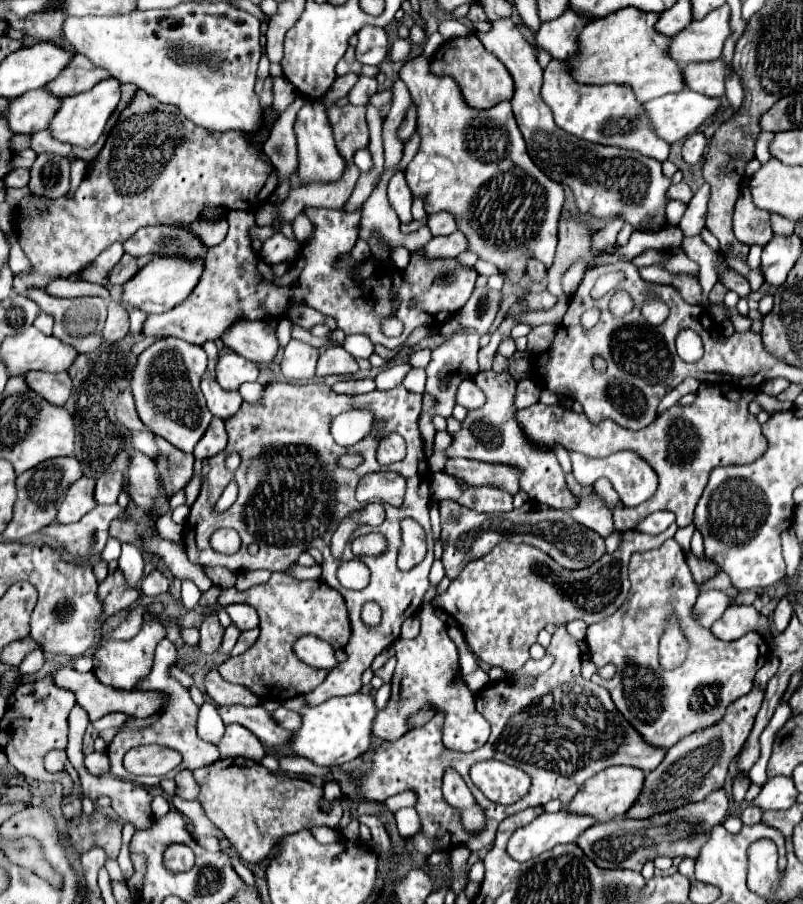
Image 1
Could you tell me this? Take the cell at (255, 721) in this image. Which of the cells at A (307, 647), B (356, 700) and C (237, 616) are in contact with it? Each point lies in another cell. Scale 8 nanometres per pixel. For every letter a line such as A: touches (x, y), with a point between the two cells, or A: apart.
A: apart
B: touches (285, 743)
C: apart

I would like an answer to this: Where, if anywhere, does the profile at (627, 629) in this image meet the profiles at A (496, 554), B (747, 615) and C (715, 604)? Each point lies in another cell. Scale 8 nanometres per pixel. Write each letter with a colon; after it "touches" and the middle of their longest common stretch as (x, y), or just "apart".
A: touches (629, 579)
B: touches (732, 640)
C: touches (694, 617)

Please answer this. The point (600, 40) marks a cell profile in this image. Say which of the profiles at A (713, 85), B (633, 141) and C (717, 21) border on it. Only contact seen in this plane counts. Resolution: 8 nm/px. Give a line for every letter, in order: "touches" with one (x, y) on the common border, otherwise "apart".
A: touches (682, 77)
B: touches (601, 84)
C: touches (670, 56)

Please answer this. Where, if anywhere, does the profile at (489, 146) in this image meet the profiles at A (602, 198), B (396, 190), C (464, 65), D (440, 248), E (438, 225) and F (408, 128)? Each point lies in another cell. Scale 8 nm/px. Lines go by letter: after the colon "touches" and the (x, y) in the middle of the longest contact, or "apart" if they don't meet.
A: touches (539, 168)
B: touches (407, 185)
C: touches (460, 92)
D: touches (465, 237)
E: touches (449, 214)
F: touches (417, 115)

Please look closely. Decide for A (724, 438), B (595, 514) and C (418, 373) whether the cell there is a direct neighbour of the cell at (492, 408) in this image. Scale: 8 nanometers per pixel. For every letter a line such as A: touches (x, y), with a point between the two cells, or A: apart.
A: touches (525, 435)
B: touches (576, 506)
C: apart

